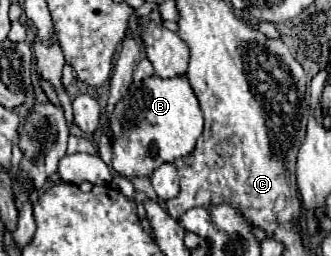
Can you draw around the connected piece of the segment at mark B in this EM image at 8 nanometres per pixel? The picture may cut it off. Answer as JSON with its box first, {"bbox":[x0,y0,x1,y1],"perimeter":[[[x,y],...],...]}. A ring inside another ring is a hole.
{"bbox":[109,75,203,177],"perimeter":[[[153,75],[141,87],[131,85],[127,99],[123,97],[115,105],[115,113],[109,119],[115,133],[113,169],[125,177],[151,175],[159,165],[189,155],[203,131],[199,101],[185,75],[171,79]]]}

